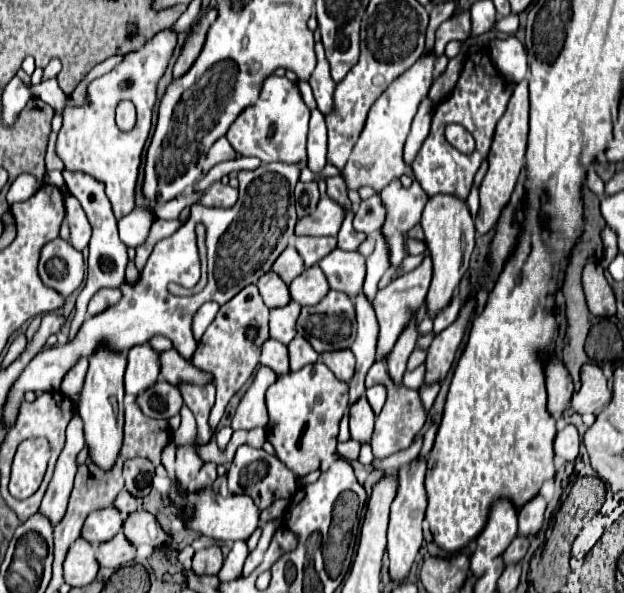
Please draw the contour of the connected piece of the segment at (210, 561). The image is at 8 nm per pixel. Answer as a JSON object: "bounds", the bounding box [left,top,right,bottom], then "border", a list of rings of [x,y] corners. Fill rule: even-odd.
{"bounds":[193,546,223,576],"border":[[[219,546],[199,550],[193,556],[193,572],[197,576],[215,576],[221,570],[221,564],[223,564],[223,556]]]}

